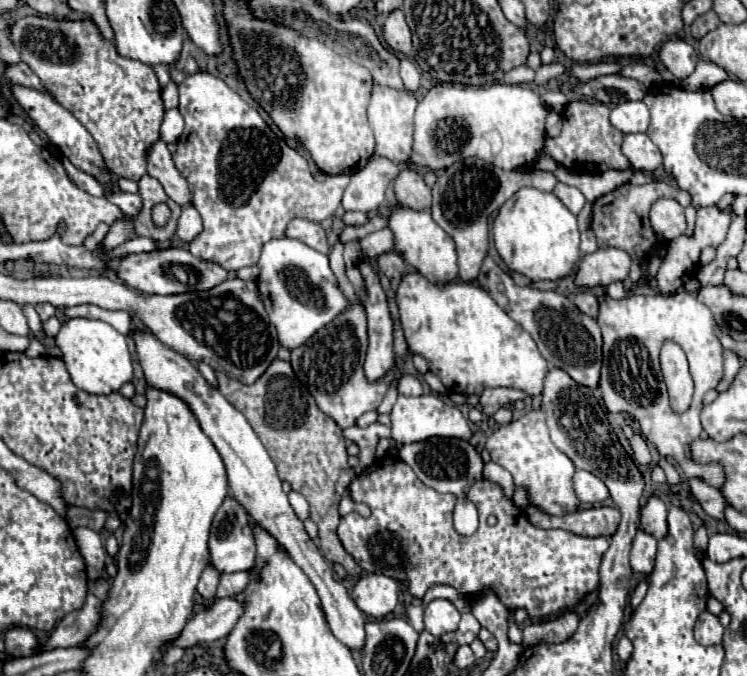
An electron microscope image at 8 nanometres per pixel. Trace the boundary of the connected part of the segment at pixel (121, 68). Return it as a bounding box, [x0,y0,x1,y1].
[9,16,165,182]

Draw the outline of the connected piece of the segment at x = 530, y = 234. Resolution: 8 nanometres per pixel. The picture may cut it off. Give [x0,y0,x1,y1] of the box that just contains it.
[491,188,581,282]

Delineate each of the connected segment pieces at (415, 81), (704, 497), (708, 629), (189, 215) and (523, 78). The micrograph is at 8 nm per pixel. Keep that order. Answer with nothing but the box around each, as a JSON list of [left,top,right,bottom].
[[401,58,421,92],[689,478,727,520],[695,610,723,646],[177,206,201,242],[503,66,535,84]]

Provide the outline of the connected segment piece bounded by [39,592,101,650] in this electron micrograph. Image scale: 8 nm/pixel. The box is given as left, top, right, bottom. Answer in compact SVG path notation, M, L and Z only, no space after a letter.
M91 592L79 610L69 612L53 630L49 640L39 646L39 650L81 646L93 632L97 632L97 620L101 620L101 600Z

